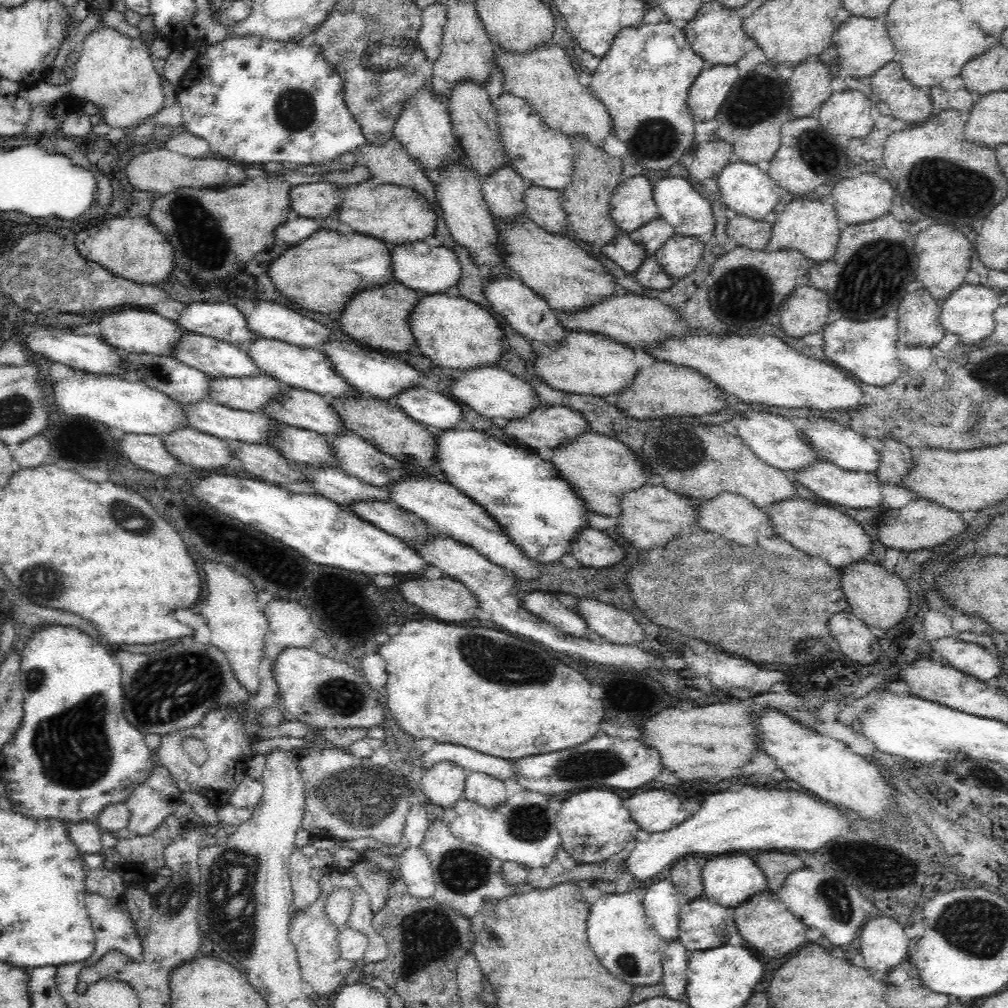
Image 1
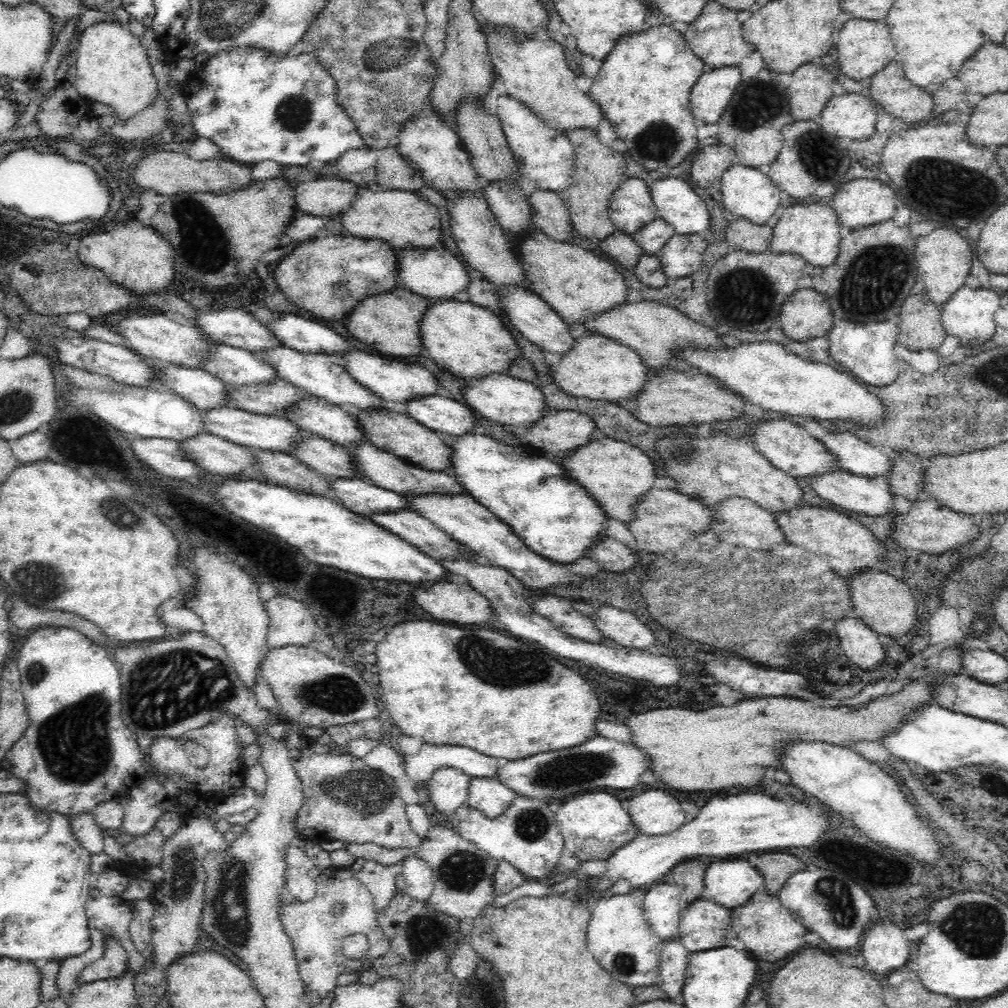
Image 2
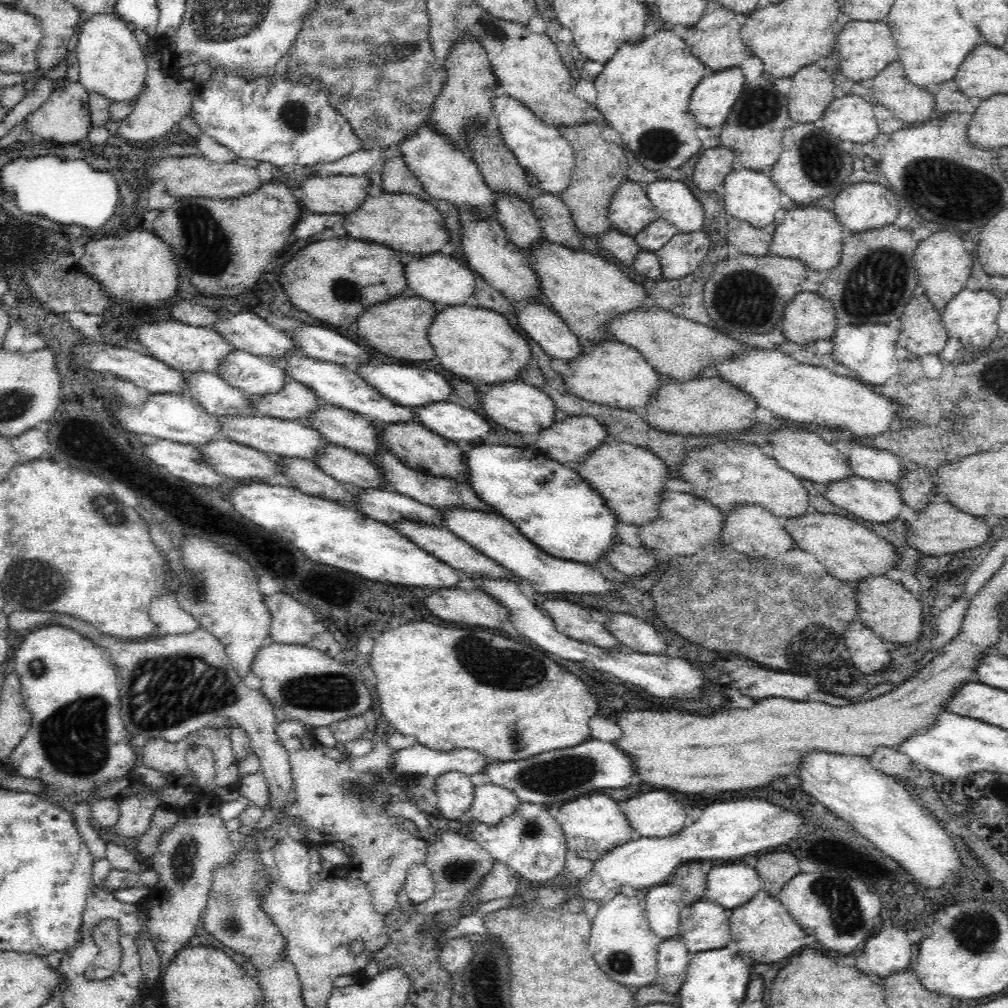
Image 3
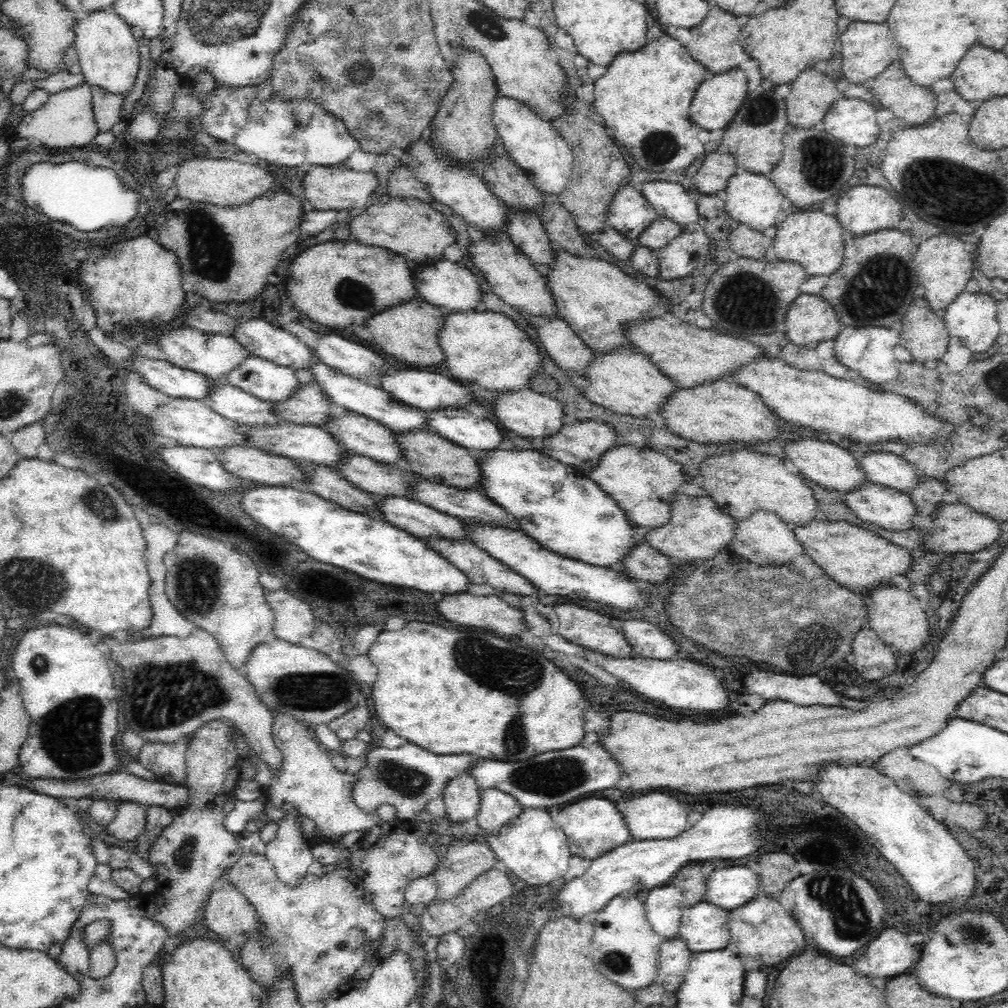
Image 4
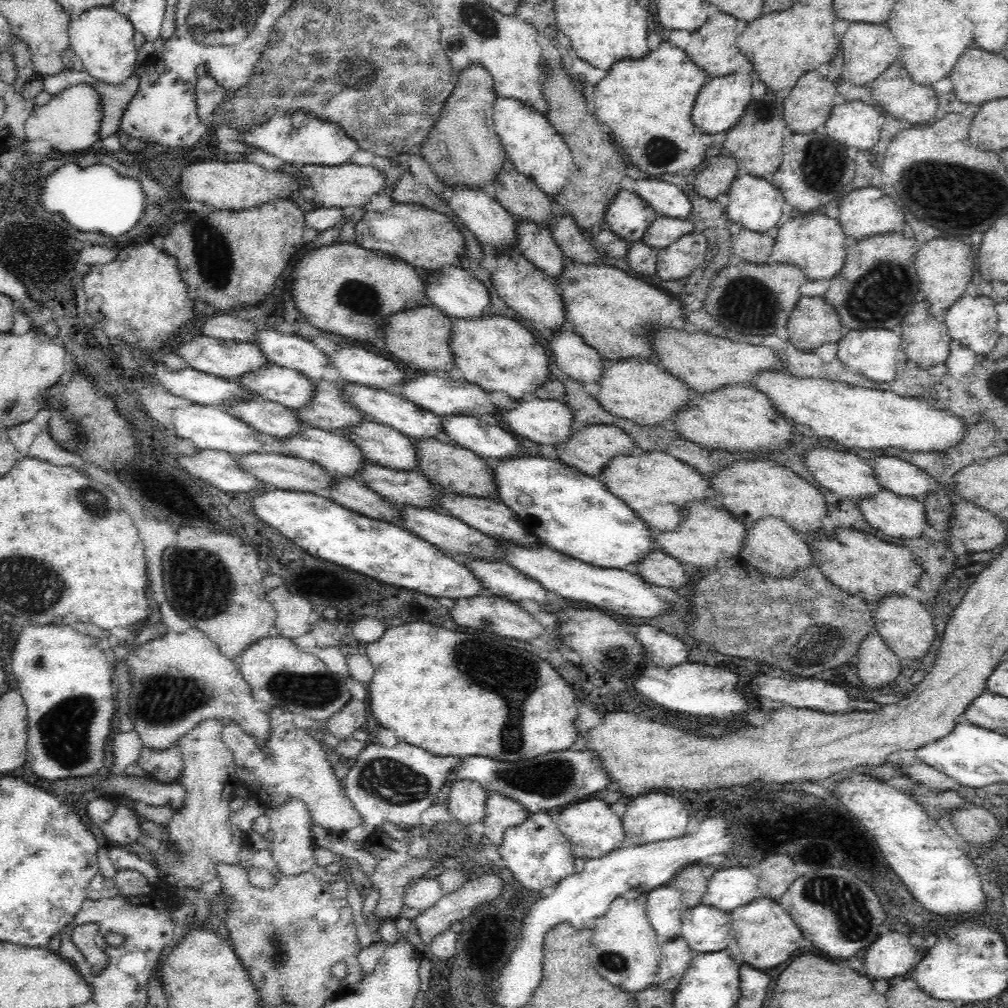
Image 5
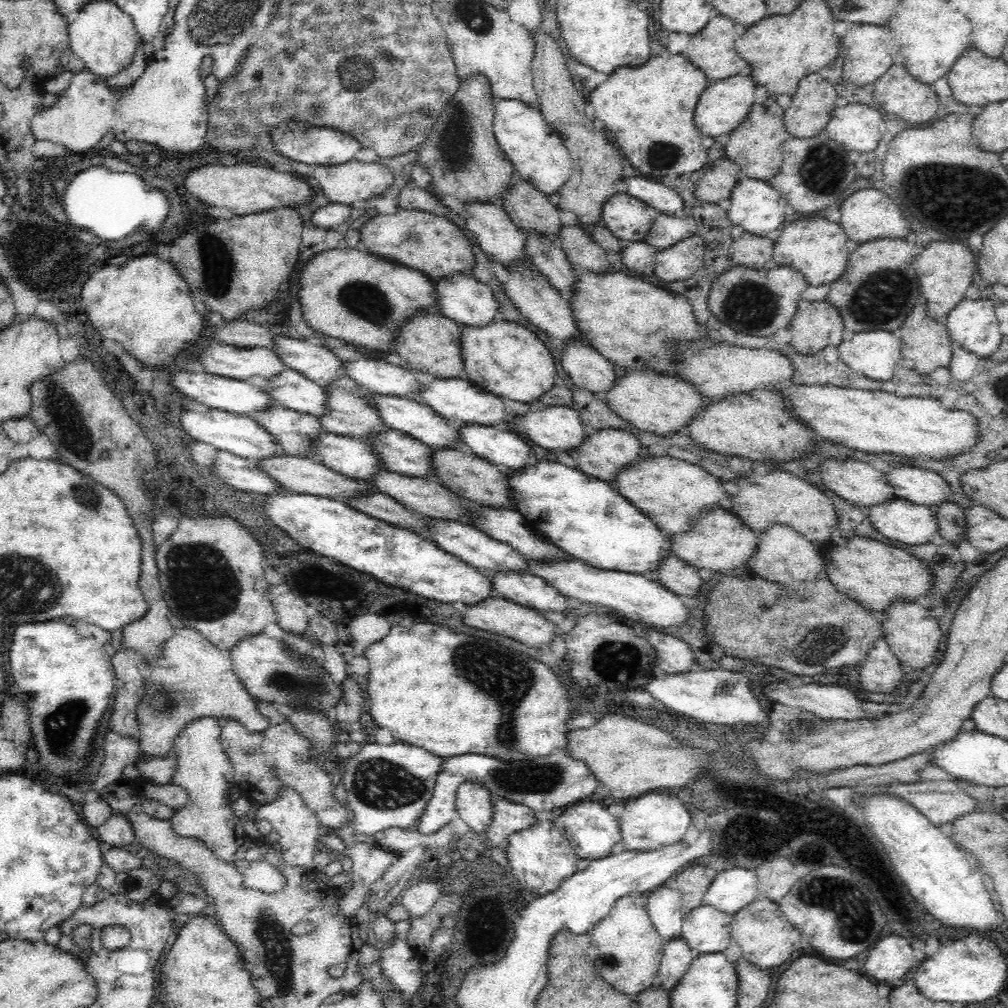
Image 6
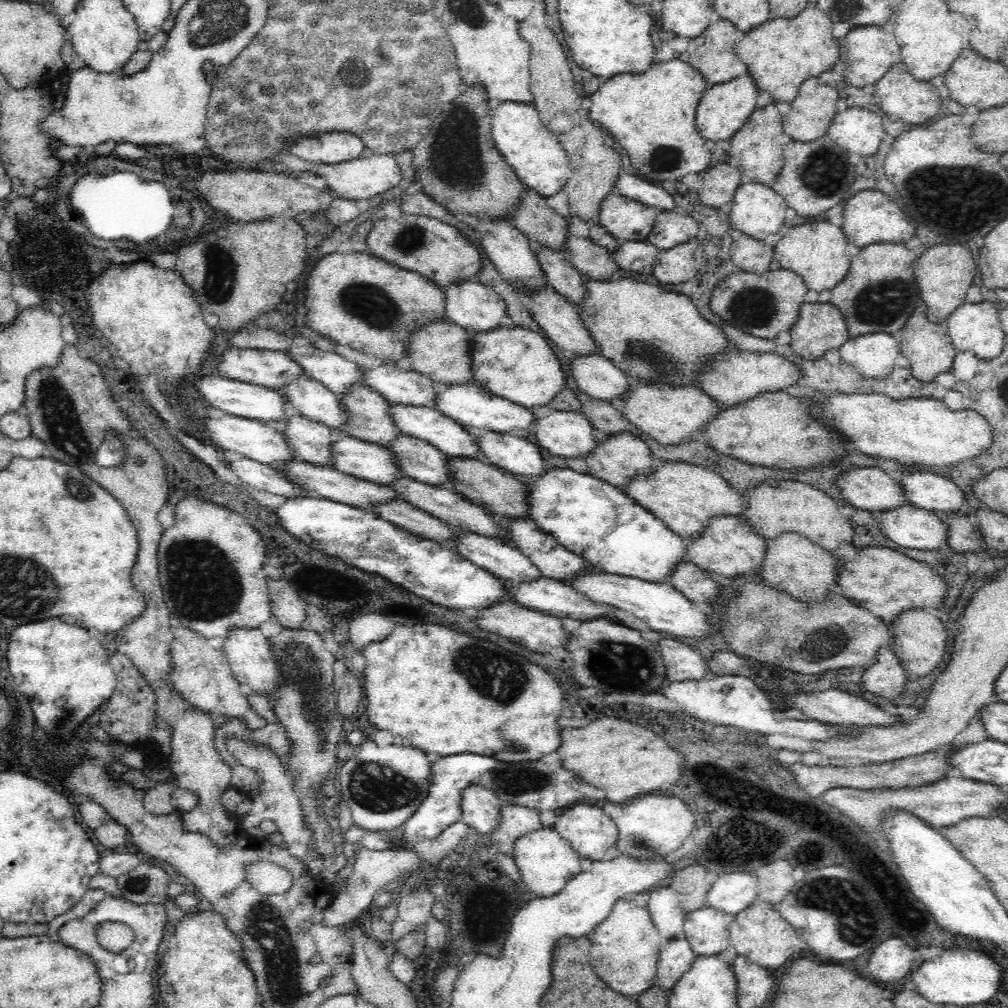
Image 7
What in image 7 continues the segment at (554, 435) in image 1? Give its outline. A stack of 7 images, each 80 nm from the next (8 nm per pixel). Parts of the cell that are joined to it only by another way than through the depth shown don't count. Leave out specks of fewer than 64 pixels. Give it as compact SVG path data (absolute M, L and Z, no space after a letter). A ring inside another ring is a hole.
M628 432L611 435L585 458L590 475L623 489L636 477L649 477L652 467L652 451L640 439Z

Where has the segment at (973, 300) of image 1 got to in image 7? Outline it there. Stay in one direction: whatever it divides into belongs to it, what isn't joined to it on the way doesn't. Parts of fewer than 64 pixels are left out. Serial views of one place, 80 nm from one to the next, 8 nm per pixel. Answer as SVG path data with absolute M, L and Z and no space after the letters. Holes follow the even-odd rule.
M992 302L962 304L947 318L949 337L957 350L972 351L982 360L994 360L1001 355L1005 345L1005 332L998 315L999 305Z

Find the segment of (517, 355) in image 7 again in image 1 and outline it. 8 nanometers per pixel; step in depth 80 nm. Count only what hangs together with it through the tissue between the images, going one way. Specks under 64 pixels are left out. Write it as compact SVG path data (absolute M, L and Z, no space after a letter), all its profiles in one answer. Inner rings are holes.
M444 293L425 295L420 306L416 306L416 310L411 314L410 324L415 344L422 350L423 356L427 357L432 364L436 364L438 368L455 368L457 373L465 373L476 367L494 367L507 350L504 346L503 330L492 313L462 296L452 298Z

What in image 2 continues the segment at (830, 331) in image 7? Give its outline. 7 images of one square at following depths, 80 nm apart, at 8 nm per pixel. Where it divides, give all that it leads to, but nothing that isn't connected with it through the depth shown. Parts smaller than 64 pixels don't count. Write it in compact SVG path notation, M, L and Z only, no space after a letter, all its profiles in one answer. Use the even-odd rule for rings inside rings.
M799 288L784 302L778 324L788 338L804 342L827 336L833 327L833 312L824 294Z

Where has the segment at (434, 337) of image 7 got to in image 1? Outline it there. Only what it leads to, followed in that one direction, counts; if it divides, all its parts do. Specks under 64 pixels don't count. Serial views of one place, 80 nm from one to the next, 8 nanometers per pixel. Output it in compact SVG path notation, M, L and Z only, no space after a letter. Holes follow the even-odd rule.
M395 281L369 291L360 291L344 308L344 312L337 316L343 331L354 338L356 343L370 350L379 352L409 352L412 346L416 346L411 329L410 317L420 306L422 295L415 290L405 287Z

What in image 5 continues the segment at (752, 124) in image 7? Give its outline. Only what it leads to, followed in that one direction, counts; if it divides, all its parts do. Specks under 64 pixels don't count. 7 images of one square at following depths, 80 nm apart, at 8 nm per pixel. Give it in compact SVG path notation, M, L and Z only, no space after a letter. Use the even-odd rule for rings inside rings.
M766 87L760 98L753 98L742 118L728 130L723 143L723 154L732 157L740 170L747 175L773 181L773 174L783 163L783 140L790 130L783 117L783 102L778 93Z

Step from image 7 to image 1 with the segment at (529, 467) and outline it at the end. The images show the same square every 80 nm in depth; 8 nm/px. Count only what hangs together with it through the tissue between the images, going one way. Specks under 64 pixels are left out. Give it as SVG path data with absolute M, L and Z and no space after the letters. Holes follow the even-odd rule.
M414 387L407 391L401 392L396 397L399 406L410 418L419 422L421 425L435 432L452 430L458 427L461 420L466 419L462 414L462 407L458 406L458 402L442 393L428 391L424 387Z

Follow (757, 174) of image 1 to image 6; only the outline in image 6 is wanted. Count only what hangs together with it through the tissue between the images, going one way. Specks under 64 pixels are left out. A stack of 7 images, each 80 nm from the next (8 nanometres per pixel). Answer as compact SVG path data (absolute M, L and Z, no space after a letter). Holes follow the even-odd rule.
M746 177L732 189L729 200L731 206L727 213L730 222L742 226L749 234L766 238L767 233L781 229L784 224L786 199L767 182Z

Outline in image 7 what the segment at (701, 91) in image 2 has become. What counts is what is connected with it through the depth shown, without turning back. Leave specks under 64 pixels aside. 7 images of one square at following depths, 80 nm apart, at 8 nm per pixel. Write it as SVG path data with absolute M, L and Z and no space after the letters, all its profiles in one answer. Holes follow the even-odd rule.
M749 74L740 75L731 81L723 82L707 89L700 99L695 116L695 125L698 133L705 140L720 142L729 141L737 130L750 118L756 108L758 89L754 79Z

